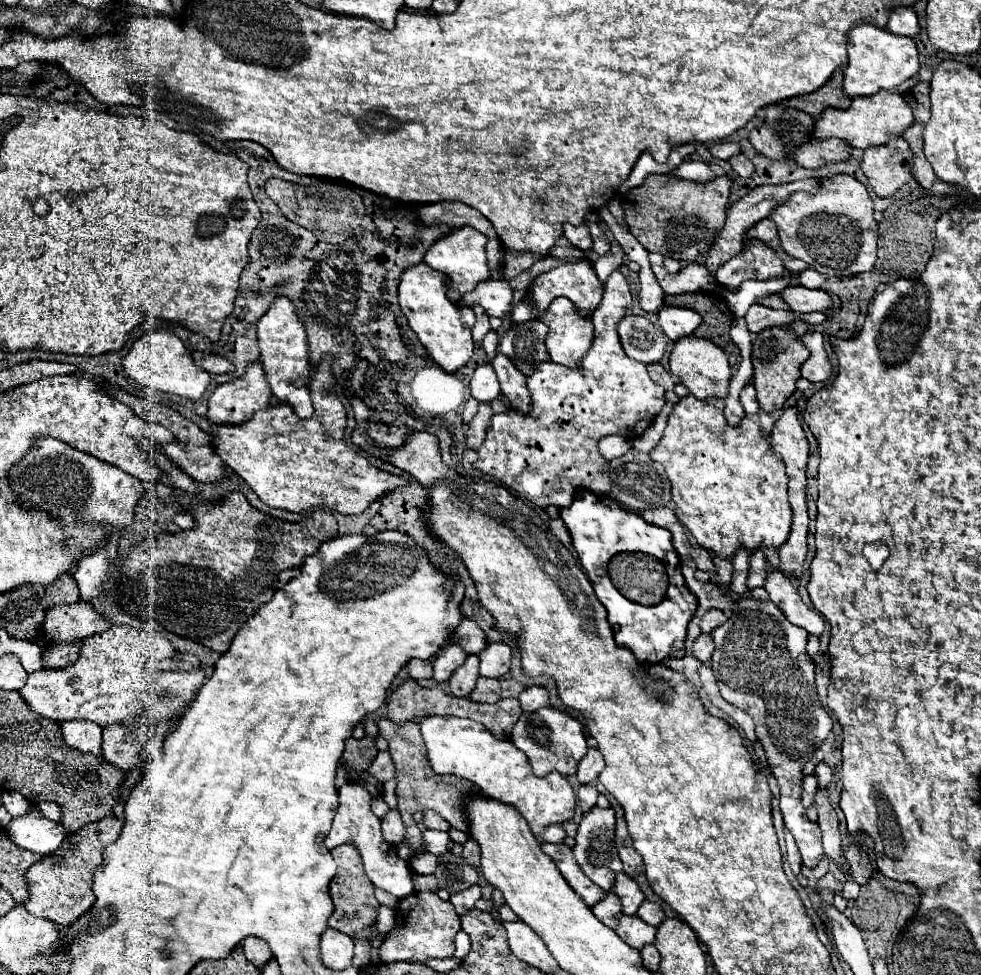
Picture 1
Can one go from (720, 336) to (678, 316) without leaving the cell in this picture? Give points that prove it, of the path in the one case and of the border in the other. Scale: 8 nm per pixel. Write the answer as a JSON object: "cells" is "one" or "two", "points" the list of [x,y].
{"cells":"two","points":[[663,304],[689,307],[690,309],[694,308],[699,312],[702,316],[702,322],[694,331],[694,334]]}

